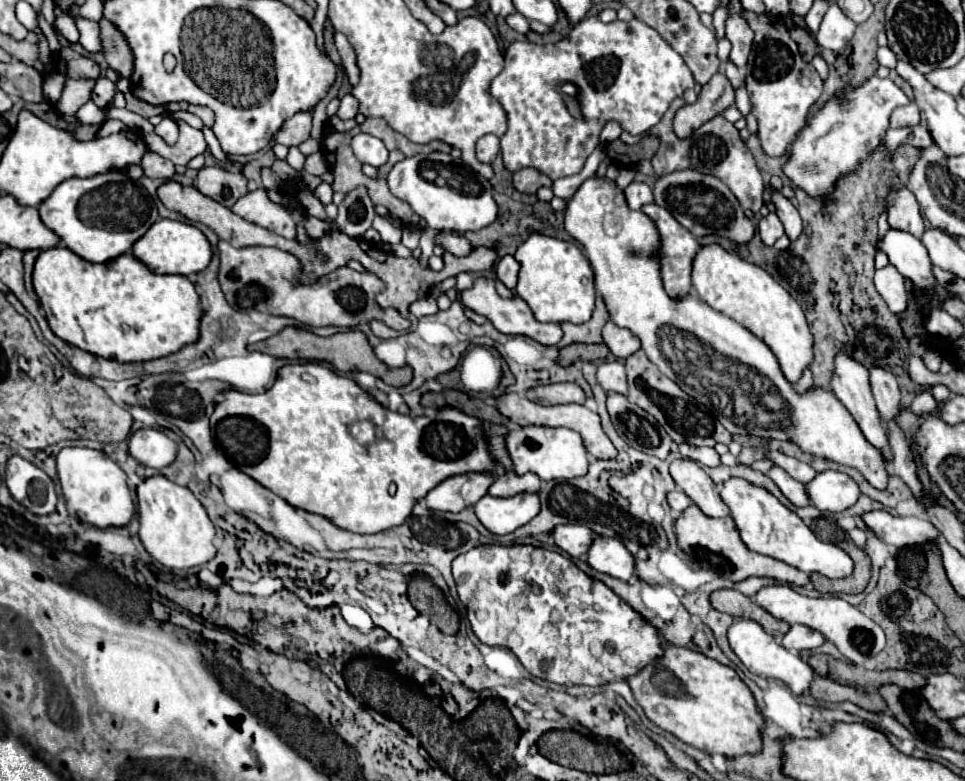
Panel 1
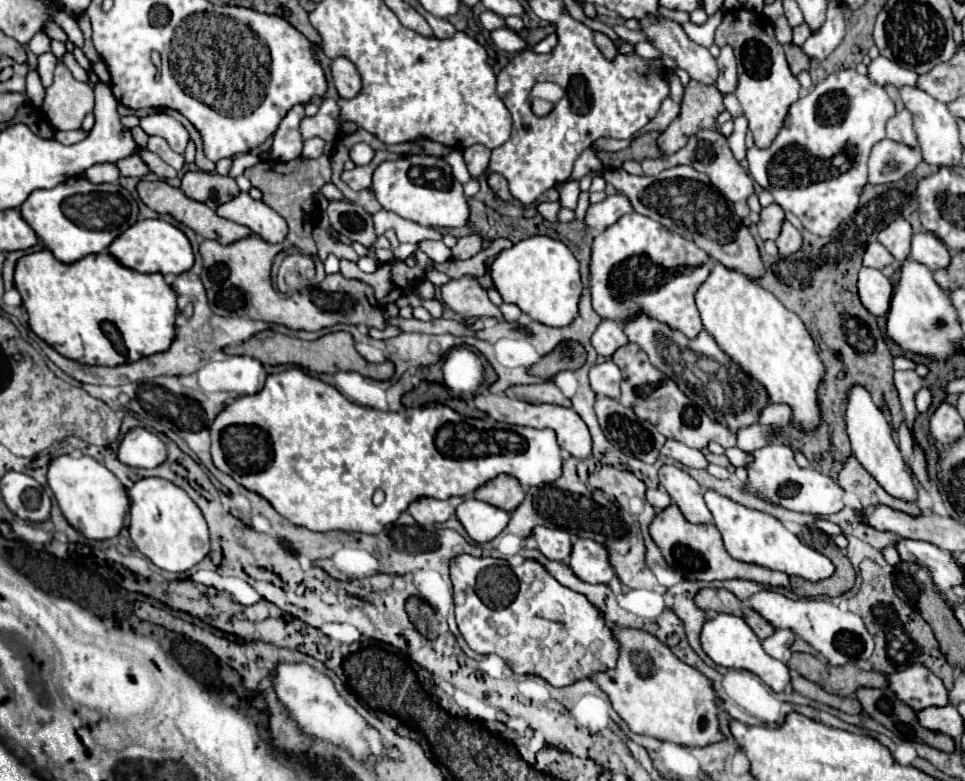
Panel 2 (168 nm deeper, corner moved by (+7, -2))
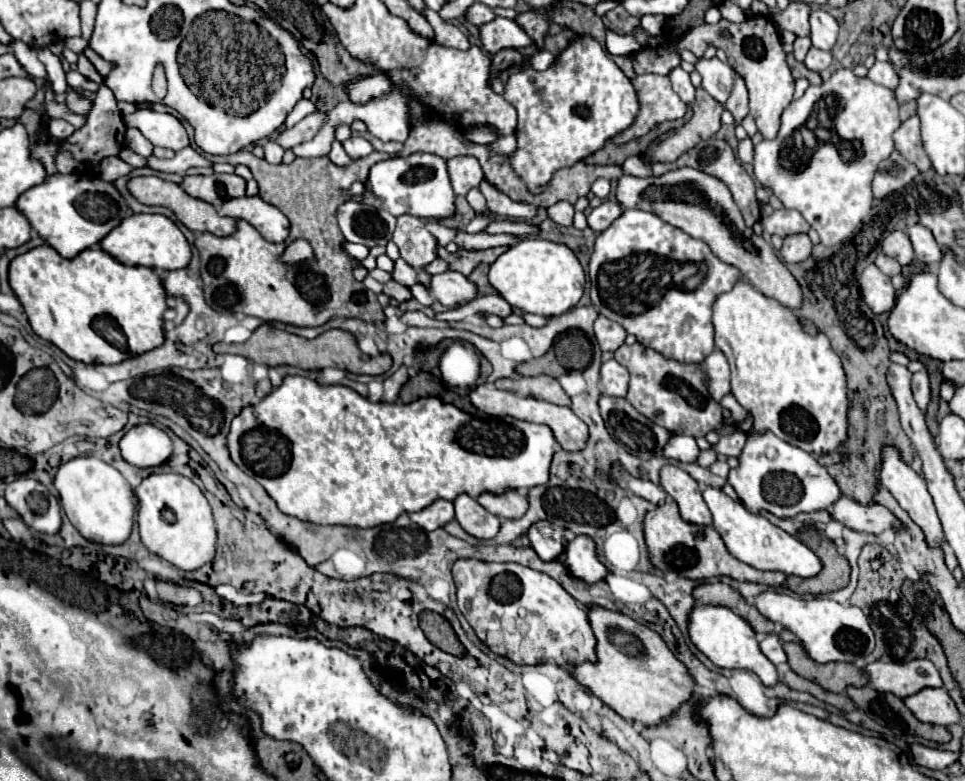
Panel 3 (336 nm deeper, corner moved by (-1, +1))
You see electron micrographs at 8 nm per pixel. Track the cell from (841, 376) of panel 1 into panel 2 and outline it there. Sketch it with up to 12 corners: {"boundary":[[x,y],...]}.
{"boundary":[[863,387],[847,395],[847,435],[865,471],[895,499],[917,487],[891,427]]}

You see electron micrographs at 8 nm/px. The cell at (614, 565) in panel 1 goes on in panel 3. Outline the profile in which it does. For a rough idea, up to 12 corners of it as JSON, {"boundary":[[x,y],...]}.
{"boundary":[[575,536],[565,550],[569,572],[587,582],[607,576],[593,538]]}

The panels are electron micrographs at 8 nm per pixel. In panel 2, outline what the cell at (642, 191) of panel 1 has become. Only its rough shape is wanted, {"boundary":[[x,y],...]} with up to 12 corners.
{"boundary":[[611,195],[589,205],[585,225],[601,233],[631,211],[629,199]]}

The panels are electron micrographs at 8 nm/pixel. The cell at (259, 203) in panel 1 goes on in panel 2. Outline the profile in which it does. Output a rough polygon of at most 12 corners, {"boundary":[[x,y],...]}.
{"boundary":[[249,193],[217,215],[249,227],[267,243],[287,235],[285,219]]}

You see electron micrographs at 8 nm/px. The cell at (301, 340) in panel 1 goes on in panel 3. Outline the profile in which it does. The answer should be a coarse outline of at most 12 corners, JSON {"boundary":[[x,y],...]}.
{"boundary":[[263,324],[243,344],[219,342],[267,366],[323,370],[335,364],[377,376],[391,356],[365,356],[355,336],[327,330],[307,338]]}

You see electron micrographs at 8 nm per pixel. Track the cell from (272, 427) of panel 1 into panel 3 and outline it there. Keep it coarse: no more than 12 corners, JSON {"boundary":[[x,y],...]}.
{"boundary":[[285,376],[231,460],[313,524],[549,482],[555,436]]}

